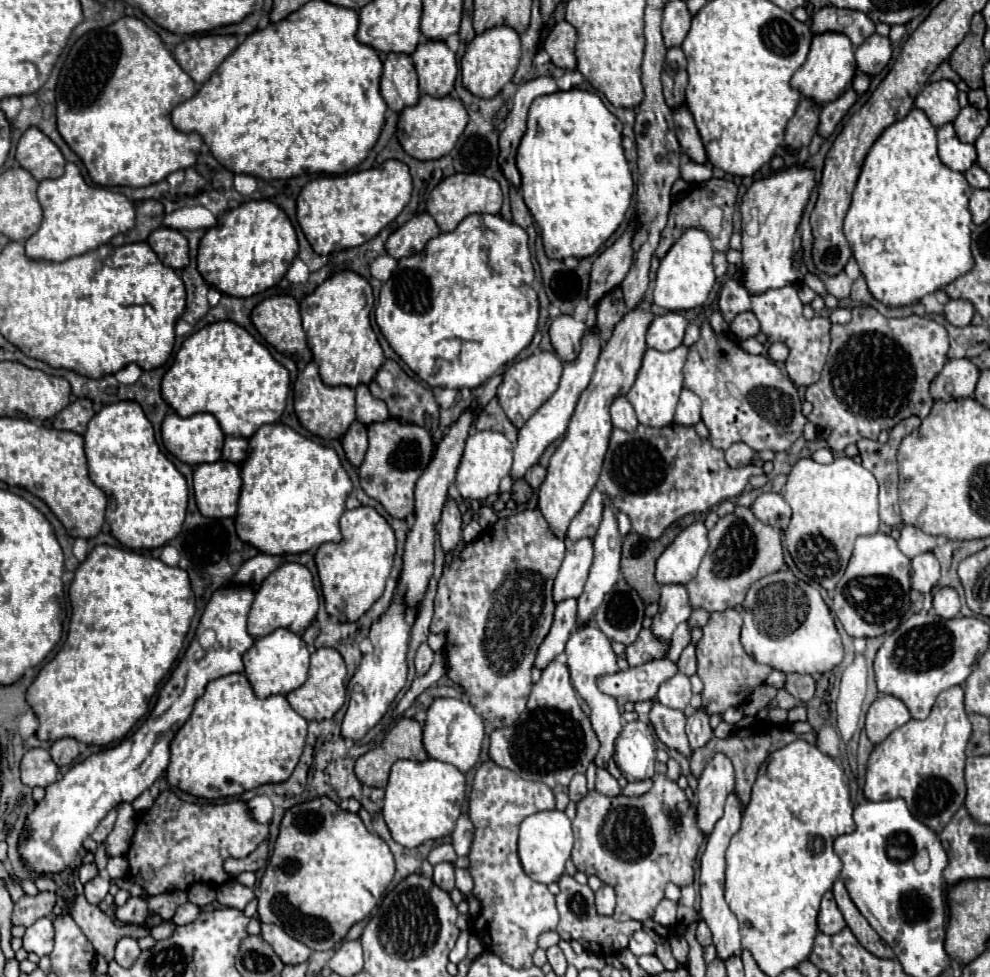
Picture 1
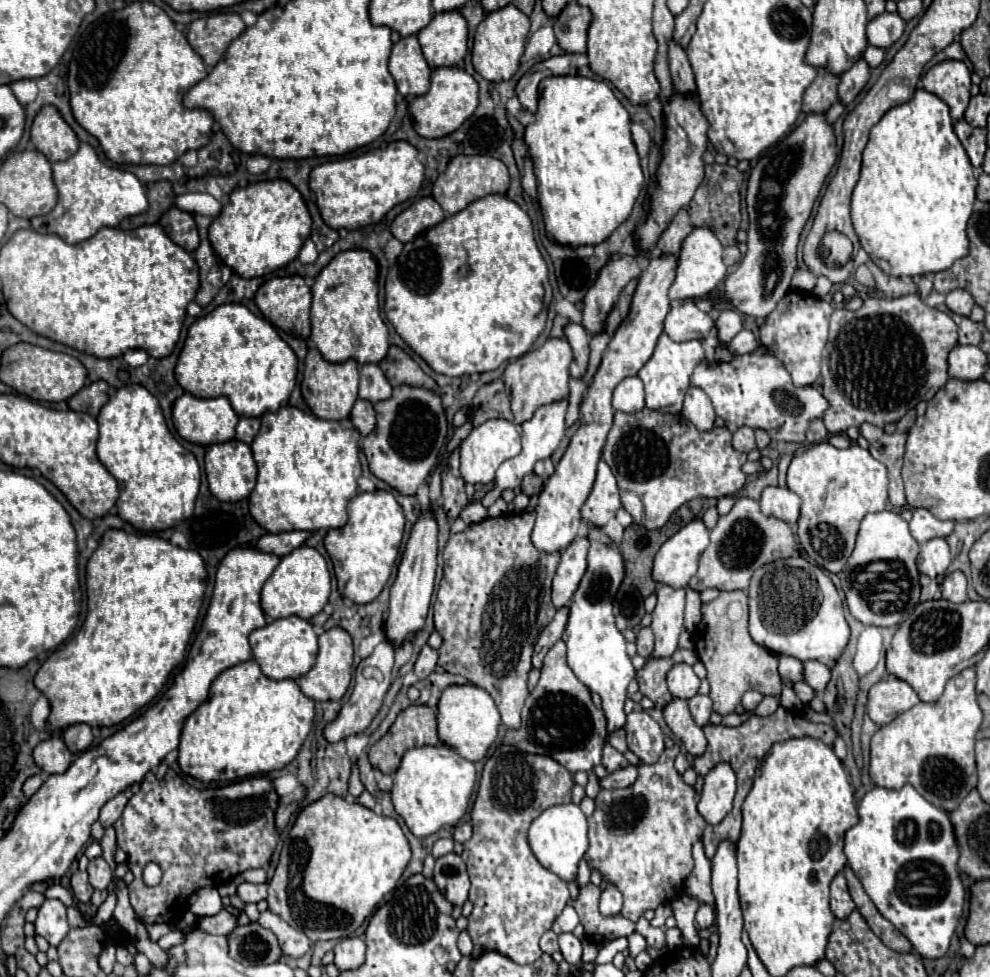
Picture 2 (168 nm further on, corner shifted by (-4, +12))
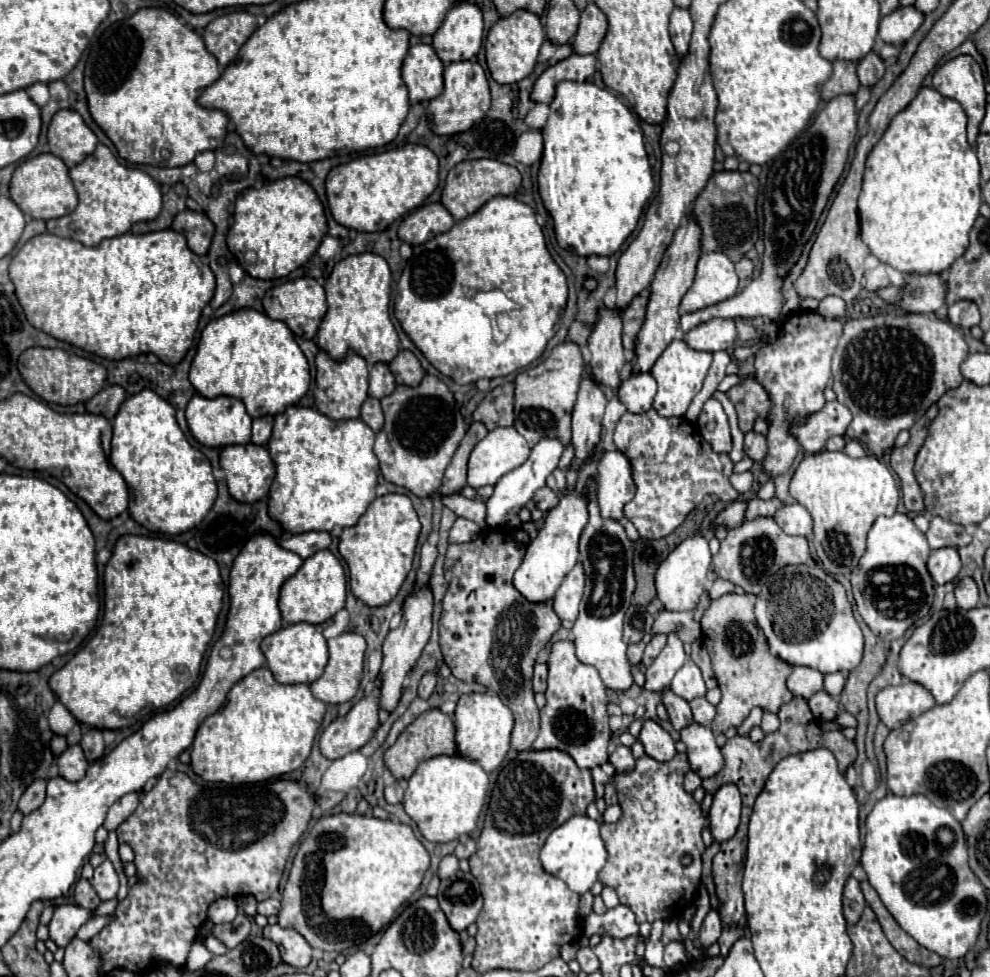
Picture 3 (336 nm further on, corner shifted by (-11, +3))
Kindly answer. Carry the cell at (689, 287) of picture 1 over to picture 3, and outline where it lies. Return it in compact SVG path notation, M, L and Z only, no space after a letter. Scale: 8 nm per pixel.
M702 253L696 267L696 279L688 293L682 297L680 311L688 313L720 303L732 297L736 289L738 277L734 273L734 263L726 257L726 253Z

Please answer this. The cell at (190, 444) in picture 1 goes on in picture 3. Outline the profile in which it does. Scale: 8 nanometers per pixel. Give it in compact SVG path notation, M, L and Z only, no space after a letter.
M194 395L186 407L186 421L192 437L206 447L226 447L226 445L246 445L250 441L250 425L252 419L248 417L244 403L232 397L216 397L206 399Z

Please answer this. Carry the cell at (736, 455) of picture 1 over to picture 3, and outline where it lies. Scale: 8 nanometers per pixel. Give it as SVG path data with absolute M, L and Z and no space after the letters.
M750 431L746 433L746 439L744 439L744 453L754 459L754 461L762 461L766 457L766 437Z

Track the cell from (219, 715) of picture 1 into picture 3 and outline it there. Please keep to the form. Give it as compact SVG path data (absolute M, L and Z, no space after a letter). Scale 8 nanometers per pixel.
M260 667L240 679L228 697L230 701L196 731L190 765L198 777L210 783L260 783L304 765L326 711L308 685L282 685L274 681L268 667Z

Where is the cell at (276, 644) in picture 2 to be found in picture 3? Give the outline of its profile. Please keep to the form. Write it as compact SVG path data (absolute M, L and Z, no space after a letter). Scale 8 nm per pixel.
M296 623L288 625L268 637L262 639L262 653L266 657L268 669L272 671L274 679L284 685L292 683L312 683L316 681L328 663L328 649L326 649L326 639L322 631L310 623Z

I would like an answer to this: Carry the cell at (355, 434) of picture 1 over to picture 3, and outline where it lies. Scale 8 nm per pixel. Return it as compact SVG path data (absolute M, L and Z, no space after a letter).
M368 397L362 405L362 413L360 413L360 419L374 431L378 433L382 427L384 427L384 415L382 415L382 409L380 409L380 401L374 399L374 397Z

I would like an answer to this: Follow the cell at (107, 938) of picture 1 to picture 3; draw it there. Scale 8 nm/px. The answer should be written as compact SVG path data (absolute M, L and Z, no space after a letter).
M80 879L76 883L76 889L74 889L74 899L80 907L86 907L86 909L94 909L100 905L100 897L96 895L96 891L92 889L92 885L88 883L88 879Z

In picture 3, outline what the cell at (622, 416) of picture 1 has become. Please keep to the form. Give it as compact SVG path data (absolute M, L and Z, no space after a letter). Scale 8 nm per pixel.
M650 373L630 375L618 389L618 399L626 405L630 413L644 413L652 409L652 399L656 395L656 381Z

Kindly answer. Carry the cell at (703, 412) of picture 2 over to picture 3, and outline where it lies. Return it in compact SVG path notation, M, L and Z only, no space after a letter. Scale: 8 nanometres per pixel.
M708 399L698 415L698 429L712 443L712 449L716 453L728 453L732 449L732 437L730 437L730 427L726 413L722 405L716 399Z

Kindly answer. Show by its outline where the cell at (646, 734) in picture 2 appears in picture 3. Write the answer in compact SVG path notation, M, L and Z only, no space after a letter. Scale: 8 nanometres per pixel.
M644 721L638 741L644 745L648 757L656 761L670 761L676 755L674 739L654 721Z

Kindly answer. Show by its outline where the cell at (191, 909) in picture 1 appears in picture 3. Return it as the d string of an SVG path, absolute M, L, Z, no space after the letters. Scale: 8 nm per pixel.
M220 897L216 899L208 909L208 919L212 923L230 923L238 915L236 901L232 897Z

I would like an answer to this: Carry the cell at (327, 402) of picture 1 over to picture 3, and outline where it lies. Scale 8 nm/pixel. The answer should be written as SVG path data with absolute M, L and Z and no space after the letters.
M324 351L316 355L316 387L314 387L314 403L320 413L330 419L358 419L360 407L368 397L368 365L366 361L350 353L344 361L332 361Z

